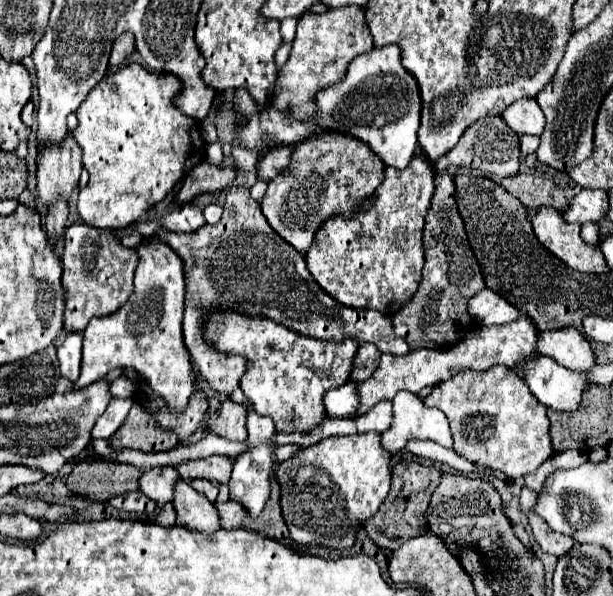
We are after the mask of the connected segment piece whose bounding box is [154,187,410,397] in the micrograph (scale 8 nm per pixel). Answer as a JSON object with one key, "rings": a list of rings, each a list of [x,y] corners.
{"rings":[[[230,187],[226,191],[224,201],[226,203],[224,203],[222,219],[216,225],[204,225],[194,233],[176,233],[176,231],[160,229],[154,235],[156,239],[170,245],[174,249],[174,253],[184,263],[184,275],[186,275],[184,343],[186,343],[198,371],[202,373],[202,377],[206,379],[210,389],[218,391],[220,397],[226,397],[230,391],[234,391],[238,387],[238,381],[246,373],[246,367],[248,367],[248,359],[244,359],[242,355],[222,355],[222,353],[214,351],[212,343],[206,343],[206,337],[204,337],[206,317],[210,317],[212,313],[220,313],[220,311],[236,311],[236,313],[242,313],[248,317],[266,317],[266,319],[272,319],[296,333],[312,337],[312,339],[322,339],[322,341],[354,339],[354,341],[358,341],[358,345],[374,343],[382,353],[390,353],[390,355],[406,355],[410,351],[406,341],[402,337],[394,335],[392,321],[388,315],[384,315],[380,311],[372,311],[372,309],[346,307],[346,305],[338,303],[336,299],[332,299],[328,293],[324,293],[318,287],[318,283],[312,279],[312,275],[304,263],[304,255],[294,251],[294,247],[290,247],[290,243],[286,243],[268,225],[266,217],[262,215],[260,203],[250,197],[250,191],[246,187]]]}

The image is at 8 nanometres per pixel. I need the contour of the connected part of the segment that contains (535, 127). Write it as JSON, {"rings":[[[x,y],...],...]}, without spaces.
{"rings":[[[534,99],[516,101],[502,113],[502,119],[514,127],[518,135],[540,135],[544,131],[544,113]]]}

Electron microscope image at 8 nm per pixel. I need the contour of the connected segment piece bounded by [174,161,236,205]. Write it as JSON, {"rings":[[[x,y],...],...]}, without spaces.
{"rings":[[[202,161],[198,167],[194,167],[182,181],[182,189],[176,195],[176,205],[190,203],[194,197],[202,193],[214,193],[226,189],[232,179],[236,177],[236,171],[232,167],[216,167],[210,161]]]}

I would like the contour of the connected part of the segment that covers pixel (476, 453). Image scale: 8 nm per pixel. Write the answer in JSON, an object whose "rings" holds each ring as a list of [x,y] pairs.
{"rings":[[[496,365],[488,371],[462,371],[442,381],[424,399],[426,407],[438,407],[450,421],[454,451],[474,465],[502,471],[508,479],[534,473],[554,451],[550,443],[550,421],[546,407],[534,399],[526,381],[508,367]]]}

